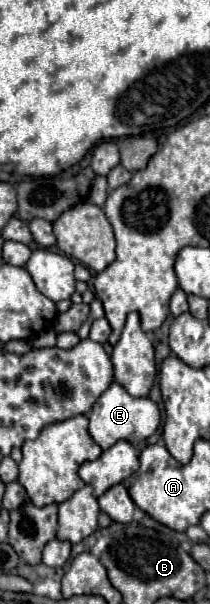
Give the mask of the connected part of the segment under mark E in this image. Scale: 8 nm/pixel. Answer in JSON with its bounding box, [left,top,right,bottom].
[89,382,161,450]

